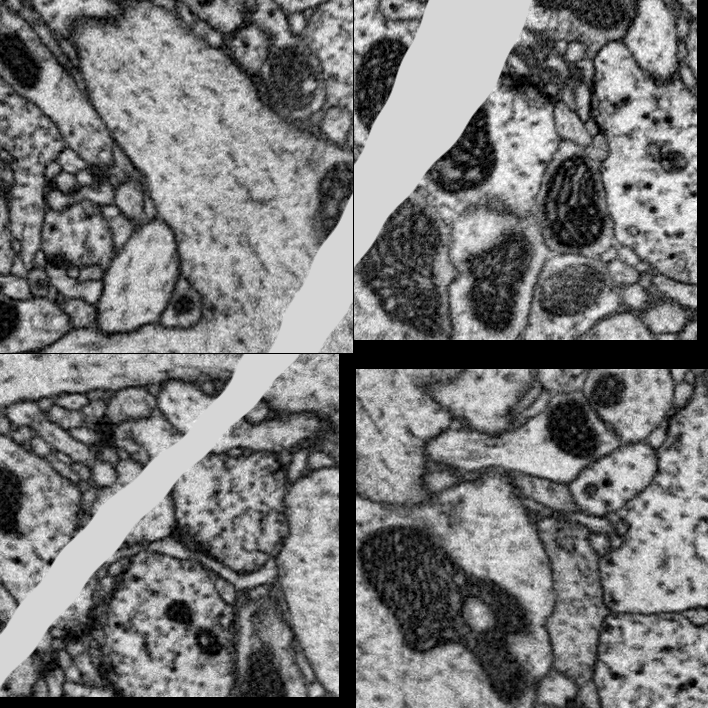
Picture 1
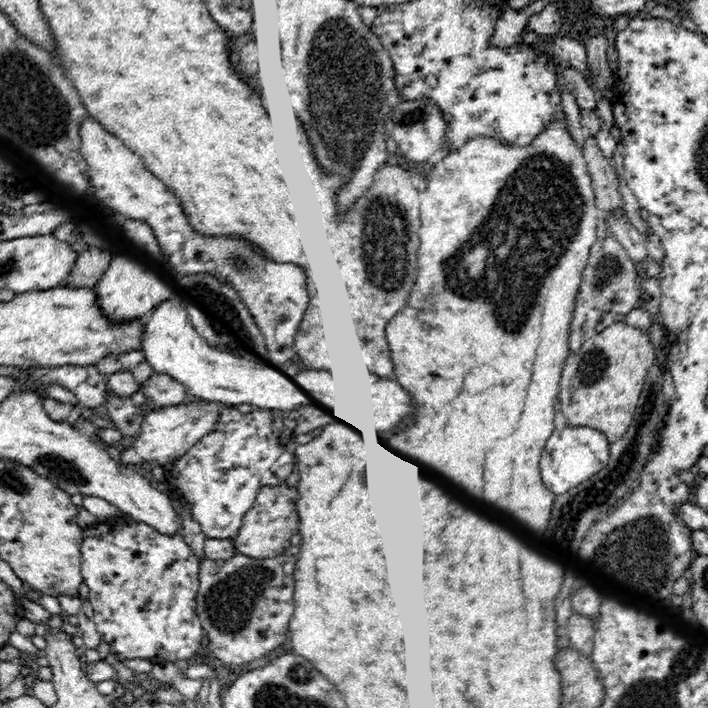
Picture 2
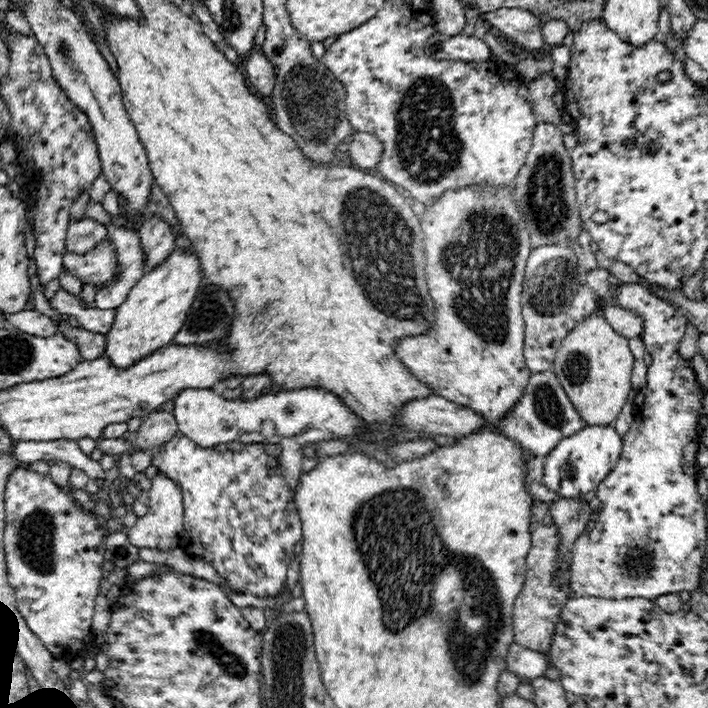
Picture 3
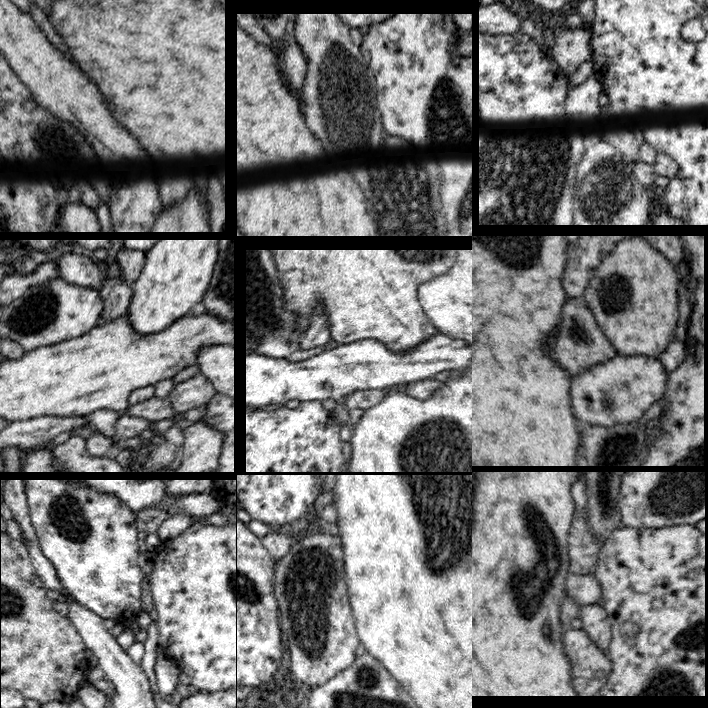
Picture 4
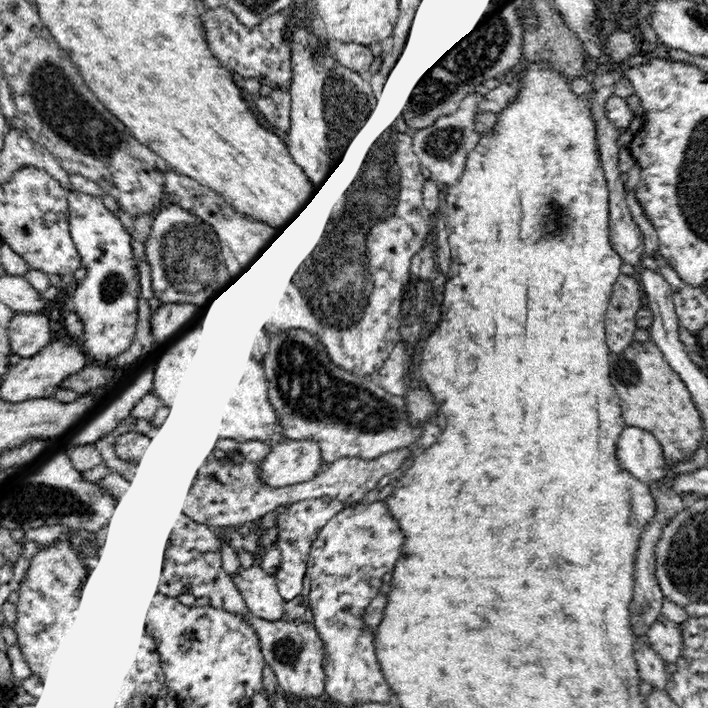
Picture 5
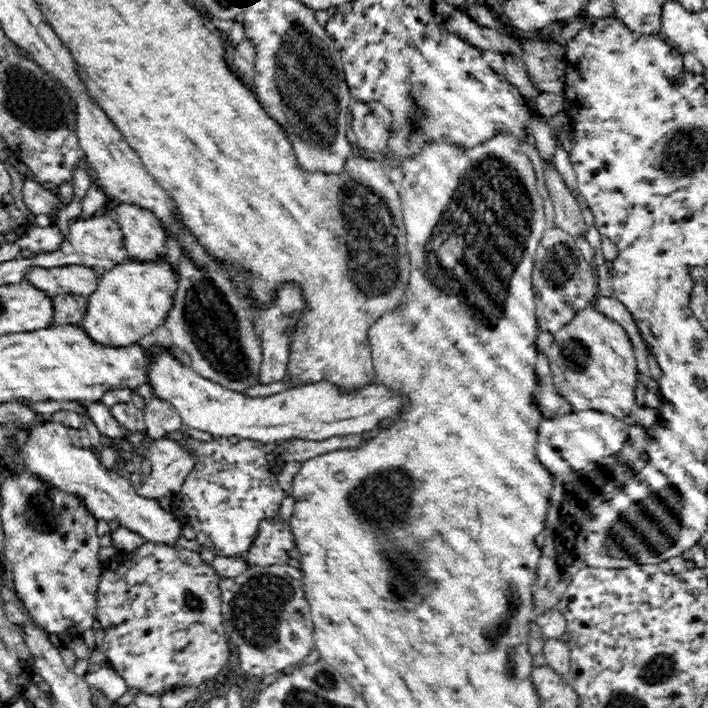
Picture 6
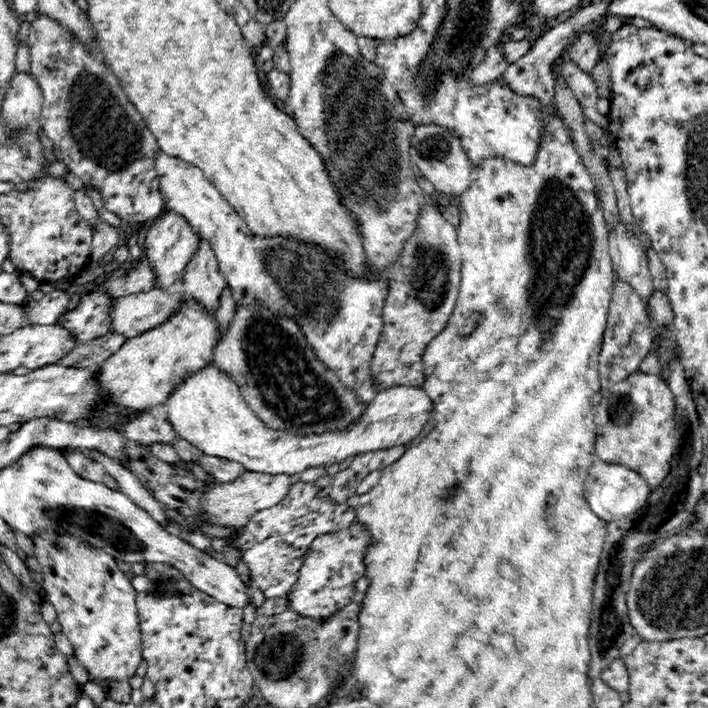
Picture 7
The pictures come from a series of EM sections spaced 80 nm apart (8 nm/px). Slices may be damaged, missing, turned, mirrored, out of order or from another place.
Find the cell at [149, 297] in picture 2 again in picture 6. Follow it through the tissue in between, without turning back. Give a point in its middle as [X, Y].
[135, 298]

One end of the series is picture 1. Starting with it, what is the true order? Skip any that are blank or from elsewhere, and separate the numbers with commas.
1, 3, 4, 6, 2, 7, 5

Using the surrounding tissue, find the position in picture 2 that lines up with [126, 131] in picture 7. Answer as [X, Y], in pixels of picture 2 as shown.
[55, 105]

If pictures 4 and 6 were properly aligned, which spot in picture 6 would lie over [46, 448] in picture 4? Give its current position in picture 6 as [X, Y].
[30, 429]

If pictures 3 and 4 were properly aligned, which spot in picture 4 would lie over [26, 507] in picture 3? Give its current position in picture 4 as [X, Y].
[49, 485]

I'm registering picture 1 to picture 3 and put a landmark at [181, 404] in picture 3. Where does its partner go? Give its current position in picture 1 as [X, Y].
[159, 388]

